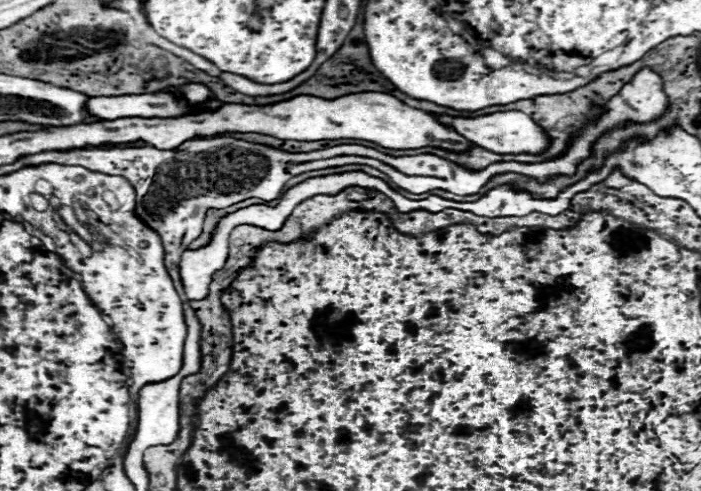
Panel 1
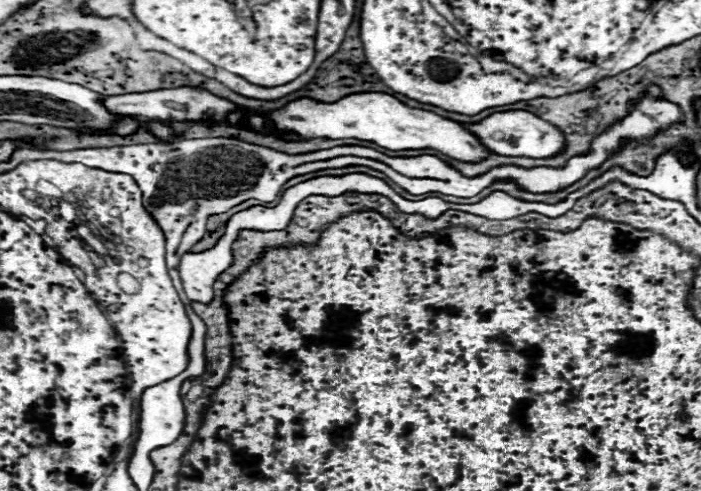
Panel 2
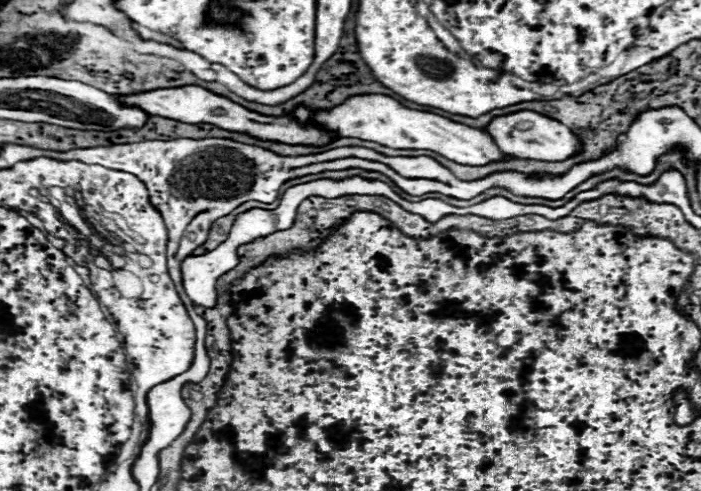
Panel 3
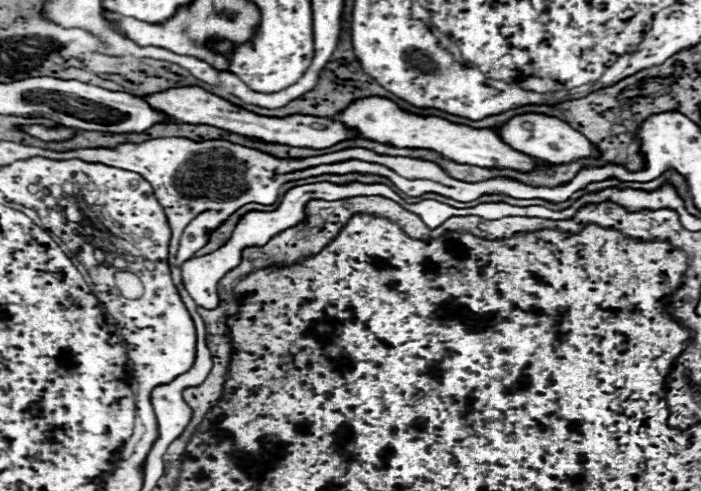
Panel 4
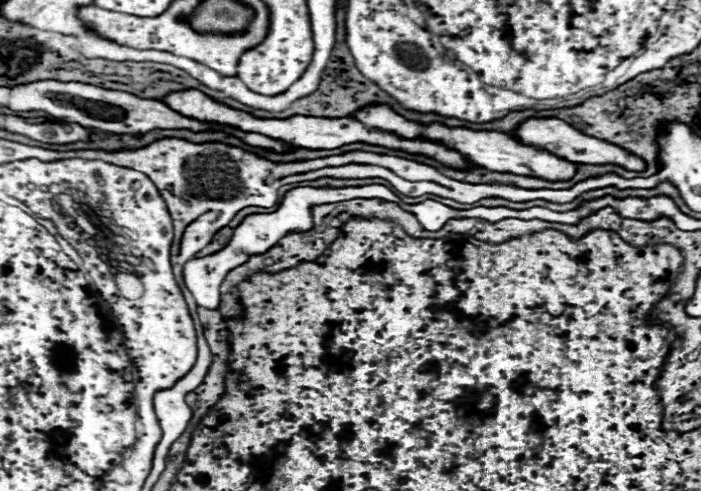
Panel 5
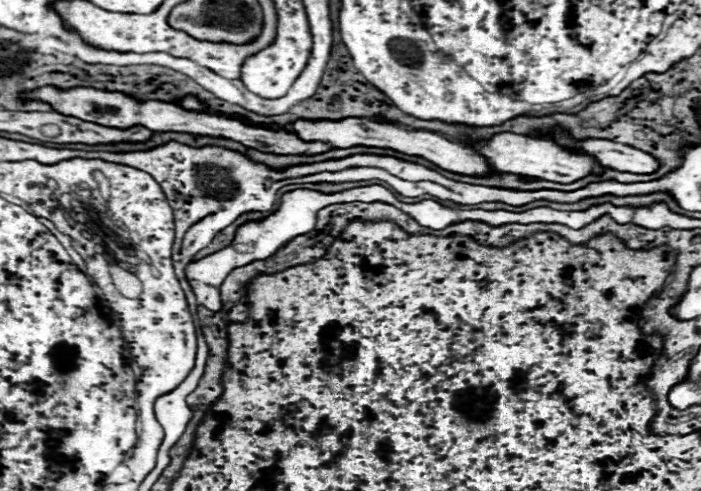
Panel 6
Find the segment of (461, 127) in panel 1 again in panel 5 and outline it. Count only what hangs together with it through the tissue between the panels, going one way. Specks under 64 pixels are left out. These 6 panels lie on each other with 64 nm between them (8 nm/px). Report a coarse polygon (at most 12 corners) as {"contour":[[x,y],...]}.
{"contour":[[526,120],[524,144],[582,164],[644,172],[646,162],[562,120]]}

